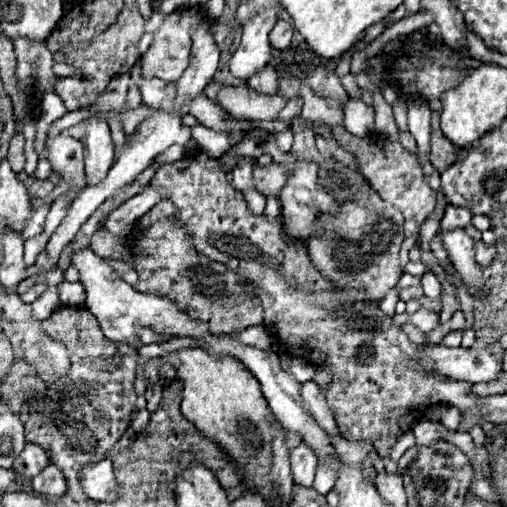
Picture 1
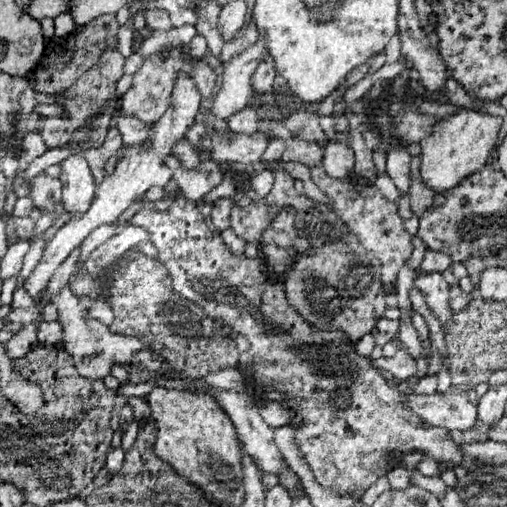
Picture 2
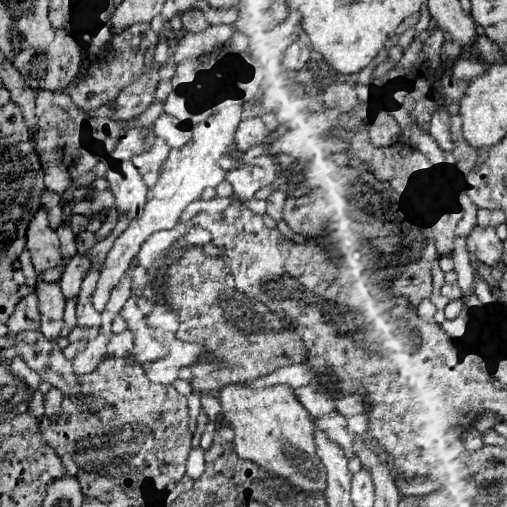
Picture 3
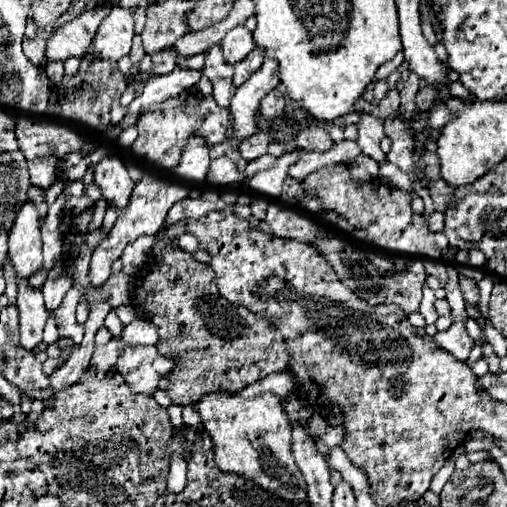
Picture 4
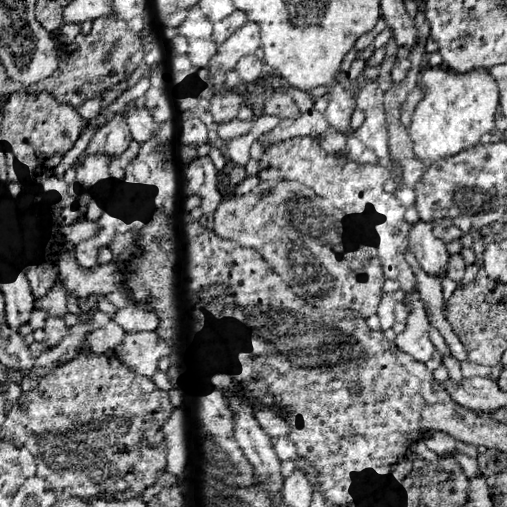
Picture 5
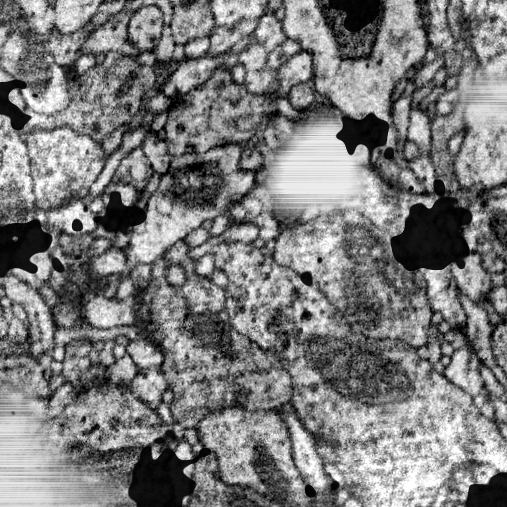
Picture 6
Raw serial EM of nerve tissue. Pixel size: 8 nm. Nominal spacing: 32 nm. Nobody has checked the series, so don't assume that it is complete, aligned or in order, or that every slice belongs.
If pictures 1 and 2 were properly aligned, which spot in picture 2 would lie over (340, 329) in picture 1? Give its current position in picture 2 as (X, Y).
(317, 374)

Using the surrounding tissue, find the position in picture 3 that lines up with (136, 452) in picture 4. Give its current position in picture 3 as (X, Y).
(154, 438)

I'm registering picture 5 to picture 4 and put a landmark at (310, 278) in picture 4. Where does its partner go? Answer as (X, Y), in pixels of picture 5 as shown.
(256, 288)

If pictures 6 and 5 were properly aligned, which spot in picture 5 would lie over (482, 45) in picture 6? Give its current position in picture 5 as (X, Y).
(433, 11)

